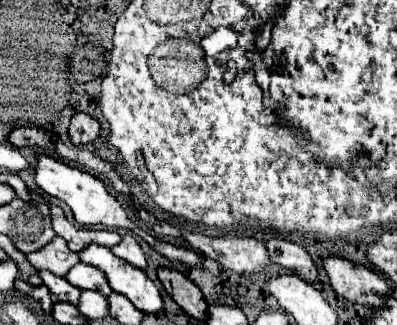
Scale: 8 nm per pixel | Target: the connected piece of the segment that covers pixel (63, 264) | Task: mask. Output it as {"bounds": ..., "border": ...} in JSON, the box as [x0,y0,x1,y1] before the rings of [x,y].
{"bounds":[27,237,81,275],"border":[[[55,237],[45,245],[45,249],[29,253],[27,259],[35,269],[47,269],[55,275],[67,275],[67,271],[81,261],[79,255],[67,247],[67,241],[63,241],[63,237]]]}

